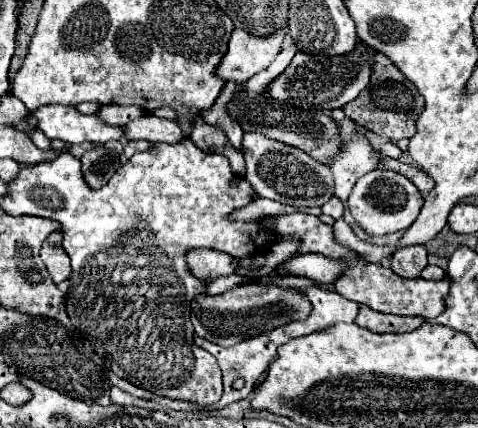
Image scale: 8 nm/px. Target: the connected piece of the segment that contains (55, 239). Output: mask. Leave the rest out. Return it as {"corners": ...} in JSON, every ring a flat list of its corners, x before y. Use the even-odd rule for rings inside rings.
{"corners":[[56,231,44,241,44,245,40,249,40,257,42,257,48,273,52,275,54,283,60,283,60,281,68,279,70,273,72,273,68,255,64,253,64,247,62,247,62,239,64,239,62,233]]}

